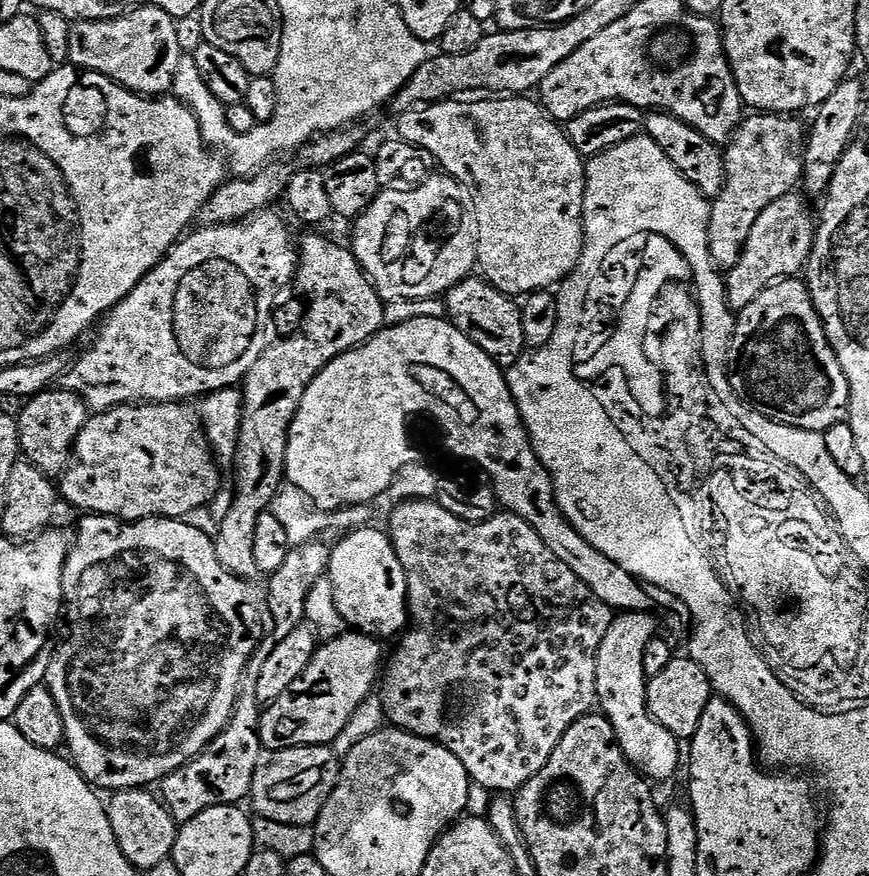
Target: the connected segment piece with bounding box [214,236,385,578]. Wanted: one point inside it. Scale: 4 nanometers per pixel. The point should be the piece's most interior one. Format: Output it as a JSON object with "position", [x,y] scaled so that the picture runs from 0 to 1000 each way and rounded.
{"position":[396,354]}

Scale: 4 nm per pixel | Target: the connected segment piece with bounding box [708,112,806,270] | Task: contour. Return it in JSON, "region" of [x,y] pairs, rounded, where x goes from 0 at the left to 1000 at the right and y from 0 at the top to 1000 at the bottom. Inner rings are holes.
{"region":[[[875,128],[857,131],[850,145],[843,151],[841,160],[833,169],[837,208],[831,217],[818,229],[815,243],[815,280],[817,295],[824,300],[825,307],[837,308],[849,304],[849,295],[854,295],[854,285],[858,281],[858,272],[863,272],[863,263],[868,263],[868,253],[872,253],[872,244],[886,235],[886,231],[895,231],[895,226],[908,223],[911,215],[922,209],[925,199],[925,184],[918,172],[918,164],[911,160],[924,161],[928,155],[928,142],[911,130],[890,130]]]}

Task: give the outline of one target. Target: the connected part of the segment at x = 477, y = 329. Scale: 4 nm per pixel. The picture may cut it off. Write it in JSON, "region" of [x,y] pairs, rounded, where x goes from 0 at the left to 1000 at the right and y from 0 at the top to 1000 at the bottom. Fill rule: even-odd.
{"region":[[[548,313],[529,320],[513,336],[514,364],[580,422],[595,416],[605,402],[598,354],[600,348],[590,339],[573,332],[567,324]]]}

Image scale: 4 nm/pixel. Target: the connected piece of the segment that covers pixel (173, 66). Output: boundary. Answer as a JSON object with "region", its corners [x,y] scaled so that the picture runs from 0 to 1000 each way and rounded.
{"region":[[[154,9],[135,23],[89,23],[81,34],[79,70],[99,82],[112,82],[127,89],[139,100],[158,105],[161,110],[183,112],[197,106],[200,84],[205,84],[207,65],[207,37],[204,24],[185,9]]]}

